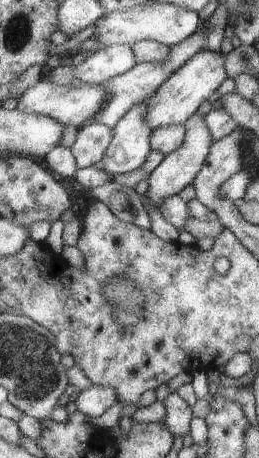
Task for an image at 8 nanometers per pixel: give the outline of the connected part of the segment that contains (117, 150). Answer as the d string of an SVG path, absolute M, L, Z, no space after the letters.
M151 98L133 106L123 114L123 118L114 126L114 134L109 148L95 168L115 174L130 173L146 162L150 151L149 124L145 120L145 110Z

